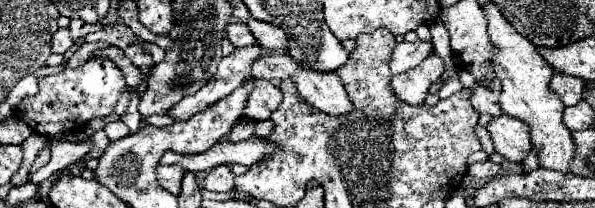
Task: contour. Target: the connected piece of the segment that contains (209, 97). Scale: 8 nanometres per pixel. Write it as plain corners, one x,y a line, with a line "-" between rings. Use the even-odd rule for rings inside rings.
257,44
249,48
235,48
227,58
221,58
217,74
199,92
175,104
169,110
169,116
173,120
187,120
195,112
201,112
209,104
231,94
243,80
247,80
247,76
251,76
251,66
259,56
261,48

